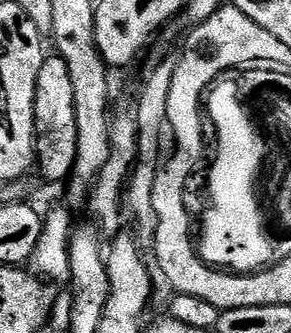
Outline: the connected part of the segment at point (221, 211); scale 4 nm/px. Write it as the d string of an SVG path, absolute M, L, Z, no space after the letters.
M226 79L216 82L205 99L210 126L211 123L215 126L215 135L219 138L219 152L207 179L212 209L203 221L203 235L201 241L198 240L197 250L203 262L216 269L252 274L269 265L269 244L263 230L265 213L259 209L257 182L253 175L265 162L263 154L267 147L263 144L261 131L255 127L252 112L242 103L240 84L235 79Z

